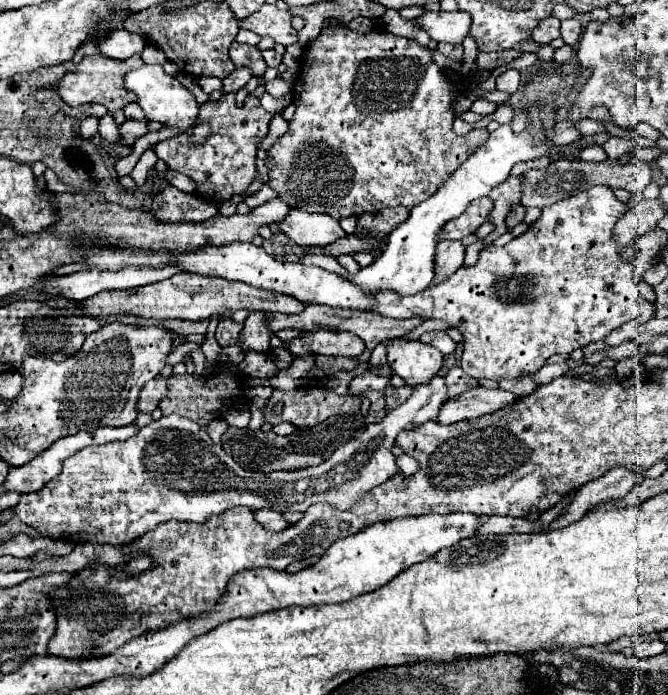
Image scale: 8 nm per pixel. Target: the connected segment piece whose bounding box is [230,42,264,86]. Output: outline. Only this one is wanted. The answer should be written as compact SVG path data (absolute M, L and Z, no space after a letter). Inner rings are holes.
M232 44L230 48L230 60L234 62L236 68L250 68L252 76L258 78L258 86L264 84L264 72L262 72L262 54L256 46L248 46L248 44Z

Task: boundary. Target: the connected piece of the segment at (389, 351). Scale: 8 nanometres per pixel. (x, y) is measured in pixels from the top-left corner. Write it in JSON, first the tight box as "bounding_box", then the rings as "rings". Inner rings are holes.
{"bounding_box":[386,340,442,388],"rings":[[[390,340],[386,346],[386,358],[394,374],[402,376],[412,388],[432,380],[442,366],[442,352],[430,344],[422,344],[420,340]]]}

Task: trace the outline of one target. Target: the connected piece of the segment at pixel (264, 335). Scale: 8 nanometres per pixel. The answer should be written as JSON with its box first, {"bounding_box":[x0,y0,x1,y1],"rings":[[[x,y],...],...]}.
{"bounding_box":[238,312,272,352],"rings":[[[252,312],[244,322],[244,330],[238,336],[238,344],[244,352],[266,352],[270,348],[270,336],[272,332],[266,326],[264,312]]]}

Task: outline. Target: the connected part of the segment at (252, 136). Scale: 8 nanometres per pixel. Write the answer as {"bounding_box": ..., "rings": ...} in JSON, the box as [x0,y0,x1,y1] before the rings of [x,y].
{"bounding_box":[154,94,274,204],"rings":[[[224,94],[216,102],[206,102],[200,106],[200,118],[210,122],[212,134],[202,146],[192,146],[188,136],[178,134],[166,138],[154,146],[154,152],[166,166],[174,172],[180,172],[194,180],[198,198],[220,204],[230,200],[234,194],[244,194],[256,176],[256,148],[268,134],[268,124],[274,114],[266,112],[260,106],[260,100],[254,94],[248,94],[242,102],[236,100],[236,94]]]}

